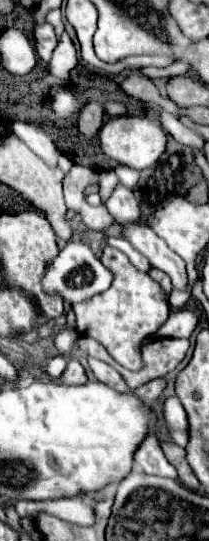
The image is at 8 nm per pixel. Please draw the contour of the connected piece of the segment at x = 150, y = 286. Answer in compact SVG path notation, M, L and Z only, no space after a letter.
M107 245L99 259L113 273L113 283L105 293L95 295L85 303L73 305L73 313L77 317L77 331L85 337L97 339L109 351L109 355L125 369L139 371L143 367L139 349L141 341L151 337L169 317L167 297L147 273L137 271L129 263L125 253Z

